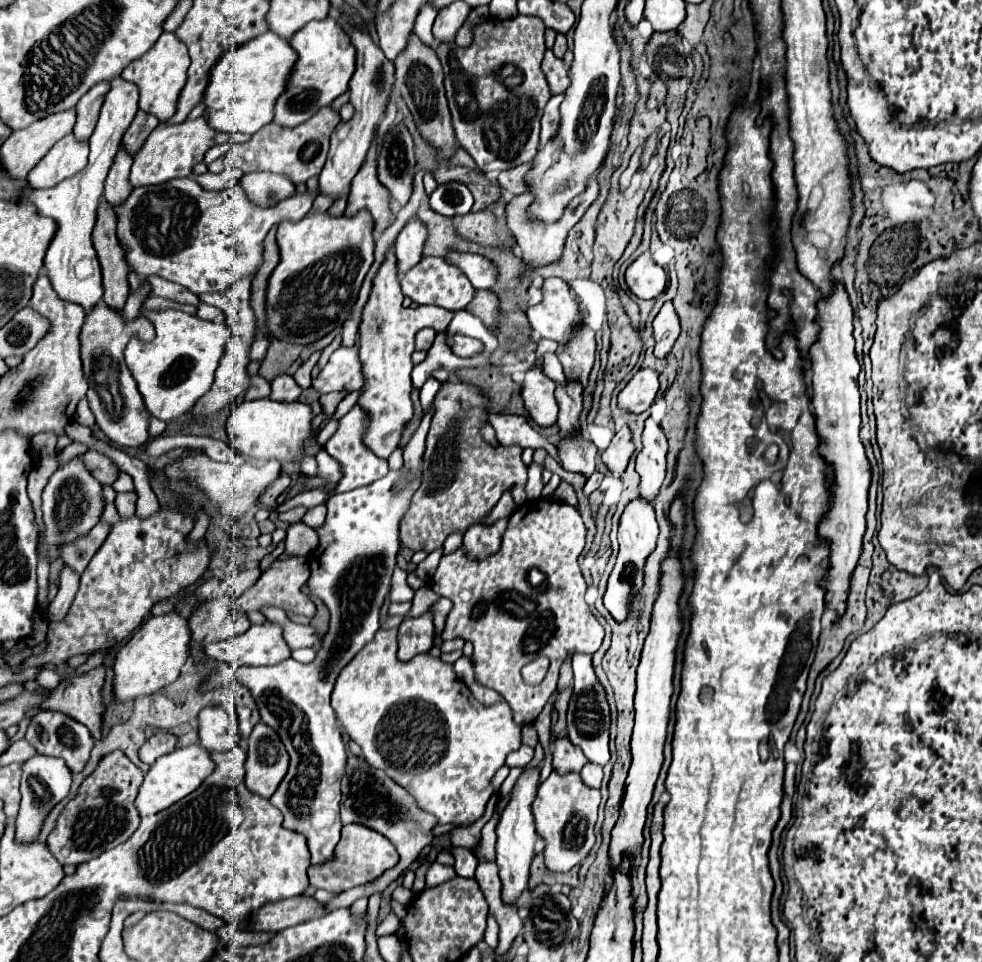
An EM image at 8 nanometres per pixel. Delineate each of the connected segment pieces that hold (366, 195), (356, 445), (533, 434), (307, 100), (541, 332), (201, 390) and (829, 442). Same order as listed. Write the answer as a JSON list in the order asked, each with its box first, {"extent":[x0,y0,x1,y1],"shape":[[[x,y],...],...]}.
[{"extent":[345,135,395,235],"shape":[[[377,135],[371,141],[371,149],[367,153],[367,159],[359,173],[353,179],[351,193],[347,199],[347,209],[345,215],[353,217],[361,209],[367,209],[375,221],[375,235],[383,233],[393,221],[395,221],[395,211],[393,211],[393,201],[389,195],[389,189],[381,185],[377,179]]]},{"extent":[325,405,389,493],"shape":[[[353,405],[353,409],[339,421],[339,429],[325,443],[325,451],[343,465],[343,479],[339,481],[335,493],[343,493],[343,491],[351,491],[351,489],[369,485],[389,473],[387,459],[375,457],[375,453],[371,453],[371,449],[367,449],[367,445],[363,445],[363,429],[367,429],[367,411],[361,405]]]},{"extent":[489,413,561,463],"shape":[[[491,413],[489,421],[493,423],[493,429],[501,445],[519,443],[522,448],[544,448],[551,457],[561,463],[557,448],[543,435],[539,435],[524,416]]]},{"extent":[273,17,355,129],"shape":[[[333,17],[307,23],[291,37],[289,45],[297,53],[297,61],[289,71],[285,93],[281,93],[279,101],[275,103],[273,123],[293,129],[311,119],[321,107],[331,105],[333,99],[347,91],[349,79],[355,71],[355,47],[351,45],[349,35]]]},{"extent":[529,277,583,345],"shape":[[[559,277],[543,279],[541,285],[543,301],[529,307],[529,323],[537,337],[555,339],[559,345],[565,345],[573,325],[579,325],[583,315],[577,307],[569,285]]]},{"extent":[125,309,231,421],"shape":[[[141,309],[141,313],[155,325],[155,339],[149,343],[133,339],[125,349],[125,363],[137,381],[137,389],[143,395],[147,411],[157,419],[171,421],[191,411],[193,403],[211,389],[215,369],[219,367],[231,339],[231,329],[227,323],[205,321],[173,309],[157,313]]]},{"extent":[809,281,871,615],"shape":[[[839,281],[831,289],[831,297],[819,293],[817,299],[817,319],[819,333],[817,341],[809,349],[811,355],[811,403],[817,417],[817,429],[823,437],[821,455],[833,465],[835,471],[835,489],[831,513],[819,525],[819,535],[831,541],[831,569],[827,581],[827,601],[841,615],[845,609],[845,599],[849,591],[849,577],[861,553],[861,539],[865,533],[865,513],[867,513],[867,489],[871,481],[869,461],[859,439],[861,415],[859,415],[859,389],[857,373],[859,363],[855,357],[855,339],[853,339],[853,307],[845,291],[845,283]]]}]

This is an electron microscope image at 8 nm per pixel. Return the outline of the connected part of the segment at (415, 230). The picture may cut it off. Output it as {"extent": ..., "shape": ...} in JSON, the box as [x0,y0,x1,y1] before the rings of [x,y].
{"extent":[395,219,427,275],"shape":[[[413,219],[411,223],[407,223],[401,229],[401,233],[395,239],[395,255],[397,255],[397,273],[399,275],[405,275],[409,269],[413,269],[415,263],[421,261],[425,237],[427,237],[427,229],[417,219]]]}

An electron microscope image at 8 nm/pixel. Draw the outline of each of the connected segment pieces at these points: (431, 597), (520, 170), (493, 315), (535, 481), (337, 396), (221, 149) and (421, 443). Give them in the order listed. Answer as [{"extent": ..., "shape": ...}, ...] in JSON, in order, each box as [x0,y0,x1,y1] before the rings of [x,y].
[{"extent":[407,585,439,617],"shape":[[[423,585],[415,591],[415,605],[411,607],[411,611],[407,613],[407,617],[419,617],[423,615],[425,611],[429,611],[429,608],[436,602],[439,601],[439,595],[429,589],[429,585]]]},{"extent":[497,163,531,195],"shape":[[[529,163],[529,165],[513,167],[513,169],[507,169],[507,171],[501,171],[501,173],[499,173],[499,177],[497,177],[499,185],[501,185],[505,191],[513,193],[513,195],[523,193],[523,191],[525,191],[523,177],[525,177],[525,173],[529,171],[529,167],[531,167],[531,163]]]},{"extent":[465,289,501,335],"shape":[[[479,289],[471,303],[465,307],[465,311],[479,317],[483,325],[489,329],[489,333],[497,335],[497,329],[501,325],[501,299],[493,291]]]},{"extent":[525,465,543,499],"shape":[[[529,465],[529,479],[525,485],[527,499],[539,499],[543,491],[543,481],[541,481],[541,467],[539,465]]]},{"extent":[321,393,347,417],"shape":[[[327,393],[327,395],[321,395],[321,405],[323,405],[327,417],[335,411],[335,407],[339,405],[339,401],[341,401],[345,395],[347,395],[347,393]]]},{"extent":[205,141,233,165],"shape":[[[227,141],[227,143],[223,143],[223,145],[215,145],[215,147],[211,147],[211,149],[205,153],[205,165],[209,165],[209,163],[213,163],[215,159],[223,157],[231,147],[233,147],[231,141]]]},{"extent":[403,409,433,469],"shape":[[[429,409],[429,411],[425,413],[425,417],[423,417],[423,421],[421,421],[419,429],[417,429],[417,431],[411,435],[409,443],[405,445],[403,459],[405,459],[405,465],[407,465],[407,467],[411,467],[411,469],[417,469],[417,465],[419,465],[419,459],[421,459],[421,455],[423,455],[423,451],[425,451],[425,441],[432,416],[433,410]]]}]

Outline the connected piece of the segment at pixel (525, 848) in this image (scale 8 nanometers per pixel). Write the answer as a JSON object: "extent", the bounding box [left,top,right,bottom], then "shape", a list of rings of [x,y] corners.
{"extent":[497,767,541,903],"shape":[[[533,767],[533,769],[523,769],[523,773],[519,775],[517,783],[513,785],[511,791],[511,799],[505,805],[499,825],[497,825],[497,865],[499,865],[499,877],[503,881],[503,901],[505,903],[515,903],[519,899],[519,895],[525,891],[527,887],[527,879],[529,879],[529,865],[533,861],[535,855],[535,839],[537,839],[537,831],[535,831],[535,823],[533,823],[533,813],[531,813],[531,803],[535,801],[537,789],[539,789],[539,777],[541,777],[541,769]]]}

